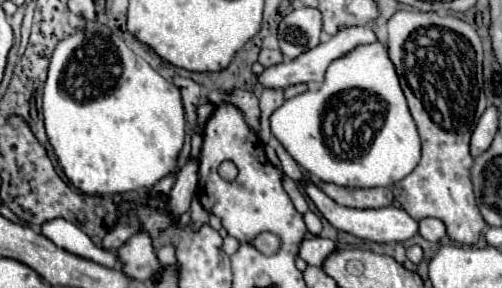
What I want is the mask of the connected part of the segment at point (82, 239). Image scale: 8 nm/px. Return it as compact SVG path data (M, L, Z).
M56 218L56 220L50 220L50 222L42 224L42 234L48 240L52 240L58 248L64 248L64 250L68 250L76 256L94 260L102 266L114 268L112 252L94 246L94 242L80 228L76 228L76 224L66 222L64 218Z

